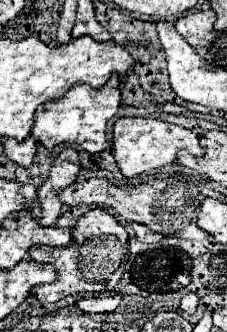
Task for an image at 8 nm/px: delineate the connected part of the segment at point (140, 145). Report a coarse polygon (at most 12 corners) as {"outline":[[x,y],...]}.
{"outline":[[119,118],[113,156],[127,178],[201,156],[193,130],[155,118]]}

